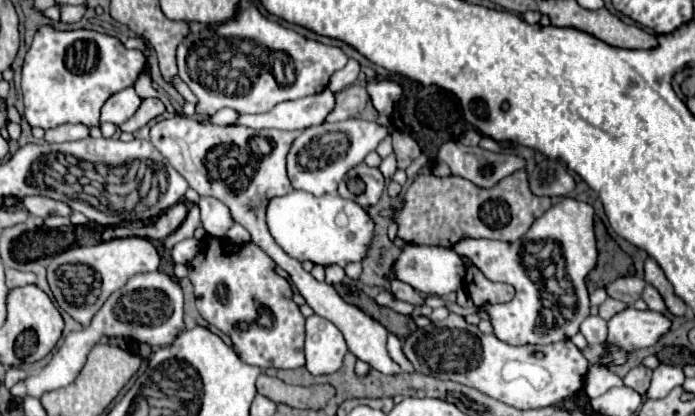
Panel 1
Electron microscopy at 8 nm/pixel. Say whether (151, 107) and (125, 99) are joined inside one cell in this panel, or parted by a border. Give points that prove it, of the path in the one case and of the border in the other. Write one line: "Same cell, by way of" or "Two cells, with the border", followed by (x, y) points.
Two cells, with the border (119, 127), (136, 113), (142, 100)

